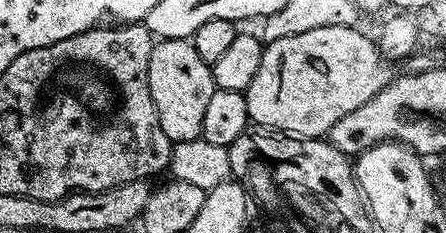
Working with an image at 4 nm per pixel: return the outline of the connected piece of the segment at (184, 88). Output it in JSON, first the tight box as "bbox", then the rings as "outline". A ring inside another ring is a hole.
{"bbox":[147,39,215,142],"outline":[[[161,39],[151,51],[151,63],[147,63],[147,87],[159,115],[159,127],[171,142],[200,138],[203,115],[215,88],[211,66],[199,59],[192,40]]]}

